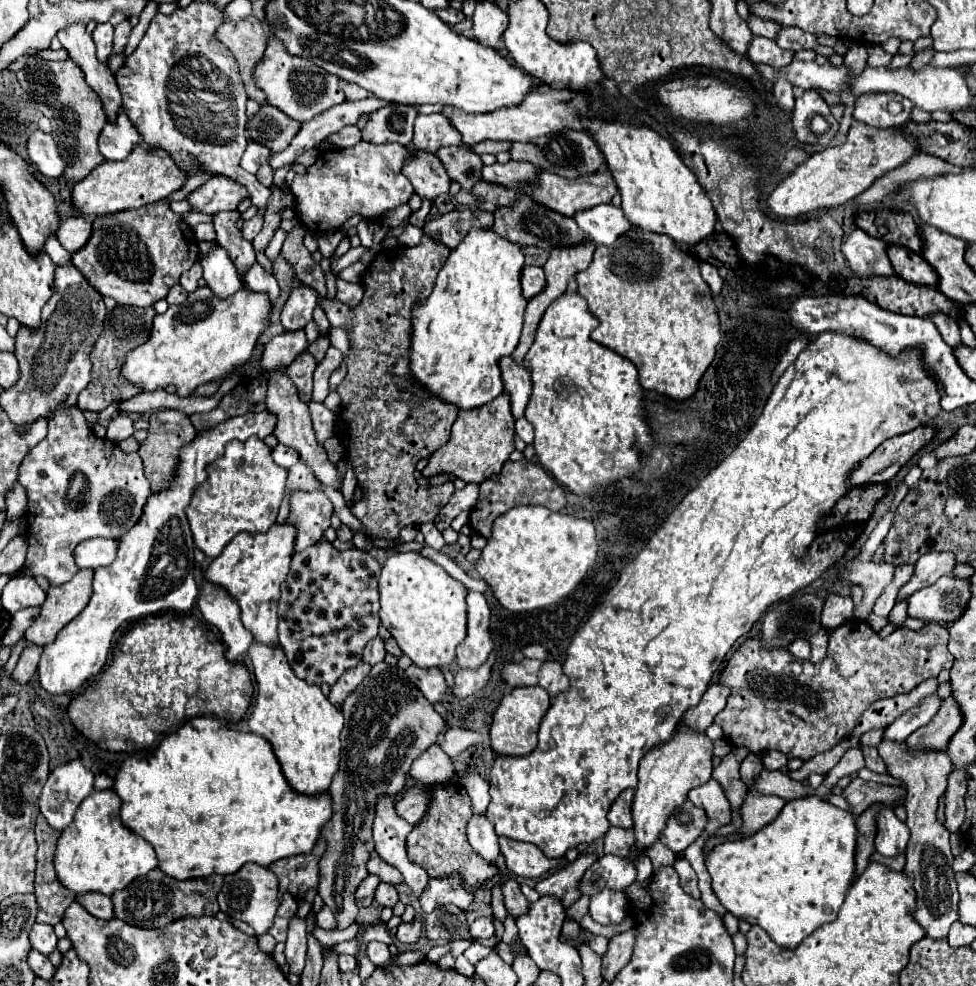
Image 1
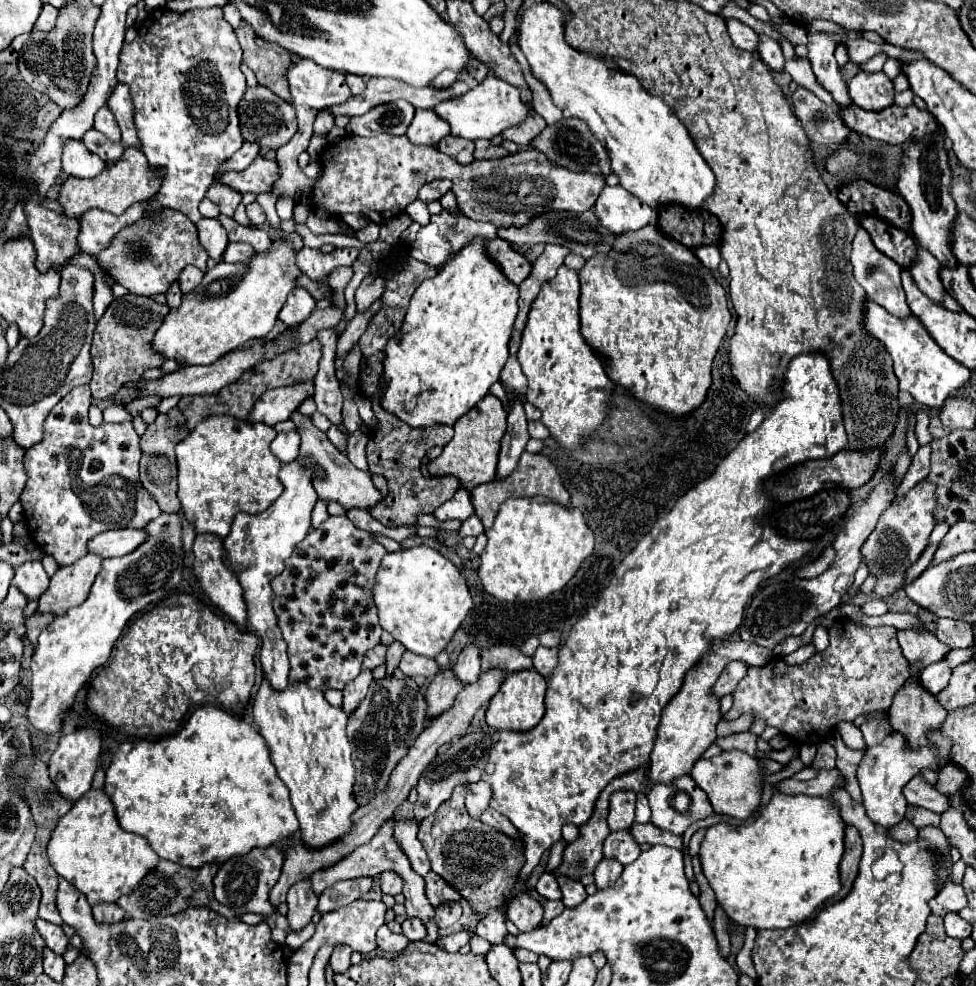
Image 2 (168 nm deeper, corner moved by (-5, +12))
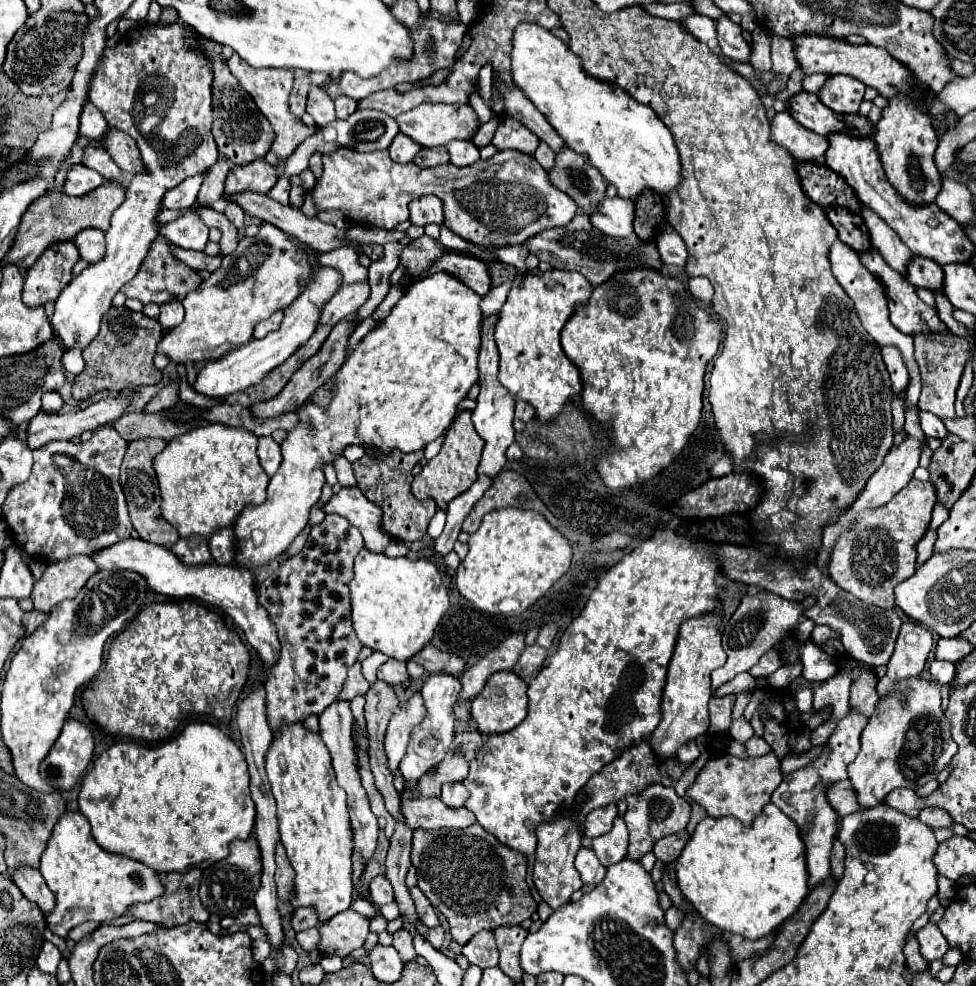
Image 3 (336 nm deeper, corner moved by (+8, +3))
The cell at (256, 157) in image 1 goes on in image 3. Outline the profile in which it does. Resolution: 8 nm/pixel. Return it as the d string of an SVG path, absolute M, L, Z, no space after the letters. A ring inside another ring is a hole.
M198 174L198 176L184 180L170 192L166 192L166 196L162 198L162 208L164 210L190 208L196 202L196 194L198 194L198 188L202 186L202 180L204 180L204 174Z

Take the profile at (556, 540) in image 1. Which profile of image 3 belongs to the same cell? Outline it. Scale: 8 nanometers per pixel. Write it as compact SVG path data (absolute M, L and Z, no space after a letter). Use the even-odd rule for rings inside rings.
M500 508L484 516L480 528L470 534L468 554L456 570L456 588L476 608L492 615L518 616L544 596L552 584L564 576L570 568L572 548L568 540L546 522L546 518L534 510Z

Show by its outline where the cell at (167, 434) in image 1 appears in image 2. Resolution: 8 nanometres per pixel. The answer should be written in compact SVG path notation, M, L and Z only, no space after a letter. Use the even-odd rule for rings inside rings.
M173 407L171 411L157 415L157 419L147 427L147 431L141 437L141 483L143 487L157 499L161 511L173 513L179 511L179 497L177 497L177 457L175 447L189 435L187 419L179 411L179 407Z

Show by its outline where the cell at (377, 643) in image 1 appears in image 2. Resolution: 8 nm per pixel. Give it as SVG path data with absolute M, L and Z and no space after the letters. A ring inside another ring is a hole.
M379 643L371 651L367 651L365 659L363 659L363 669L375 669L377 665L383 665L385 663L385 651L387 651L387 647L383 643Z

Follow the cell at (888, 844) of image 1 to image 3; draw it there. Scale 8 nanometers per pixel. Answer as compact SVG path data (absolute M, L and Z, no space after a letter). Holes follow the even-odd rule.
M924 676L898 680L894 692L878 700L874 714L862 730L862 748L848 768L862 808L880 804L894 788L918 788L936 778L958 750L950 728L950 720L942 710L940 686L934 680Z

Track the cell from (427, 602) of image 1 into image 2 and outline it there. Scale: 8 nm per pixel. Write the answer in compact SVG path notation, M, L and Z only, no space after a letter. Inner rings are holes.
M419 545L419 547L389 553L383 557L383 563L377 575L377 585L375 585L375 605L379 609L381 627L389 631L399 643L403 643L405 649L413 651L415 655L435 657L441 651L445 651L455 631L461 627L463 619L467 617L471 609L471 595L469 595L469 587L463 573L449 559L439 555L433 547Z

